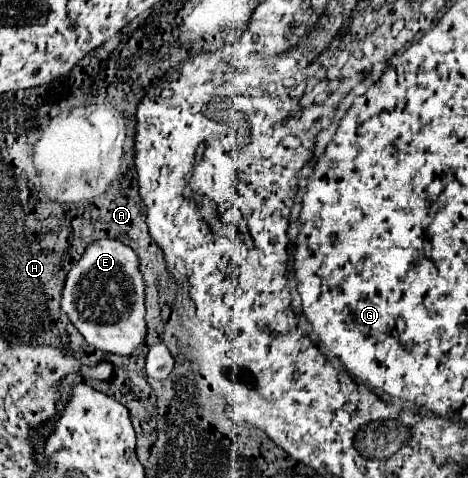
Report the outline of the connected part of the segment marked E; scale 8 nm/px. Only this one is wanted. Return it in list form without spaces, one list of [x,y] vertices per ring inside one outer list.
[[[98,240],[86,248],[66,278],[62,308],[90,346],[118,356],[132,354],[146,338],[144,278],[138,254],[120,240]]]

